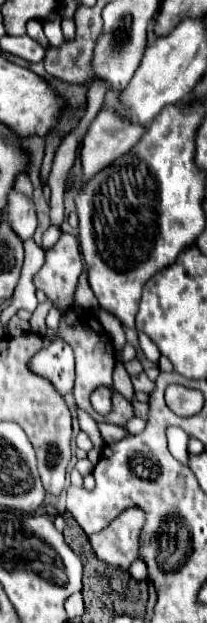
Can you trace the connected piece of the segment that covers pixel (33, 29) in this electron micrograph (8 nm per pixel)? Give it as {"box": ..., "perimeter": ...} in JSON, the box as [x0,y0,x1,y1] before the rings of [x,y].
{"box":[27,20,47,48],"perimeter":[[[29,20],[27,22],[27,34],[35,40],[35,42],[39,42],[43,48],[47,48],[47,36],[43,34],[43,26],[41,26],[41,20]]]}

